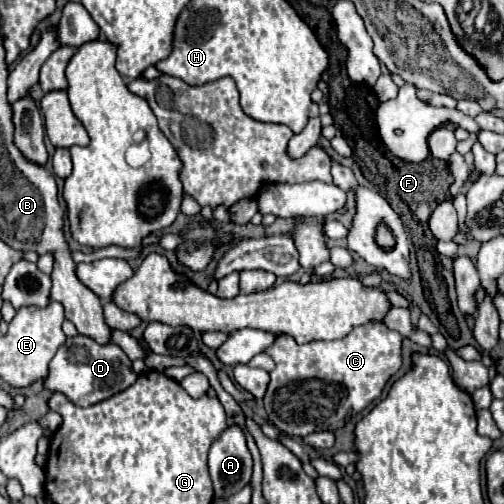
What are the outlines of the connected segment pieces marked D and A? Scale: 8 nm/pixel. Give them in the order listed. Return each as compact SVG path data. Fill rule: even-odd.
M76 335L66 339L66 343L58 347L56 355L50 361L50 375L46 377L44 387L64 393L72 403L80 407L88 407L128 389L136 379L138 375L132 369L132 361L118 345L100 345L90 337Z
M228 425L212 443L208 469L214 483L214 497L230 497L250 483L252 455L246 447L246 433L238 425Z

